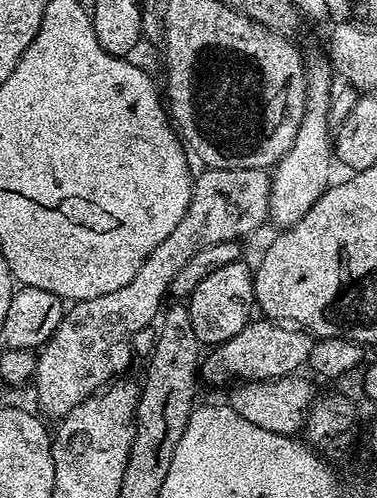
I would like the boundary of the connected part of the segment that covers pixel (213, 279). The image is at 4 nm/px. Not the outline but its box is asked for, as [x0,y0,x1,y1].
[187,260,255,348]

